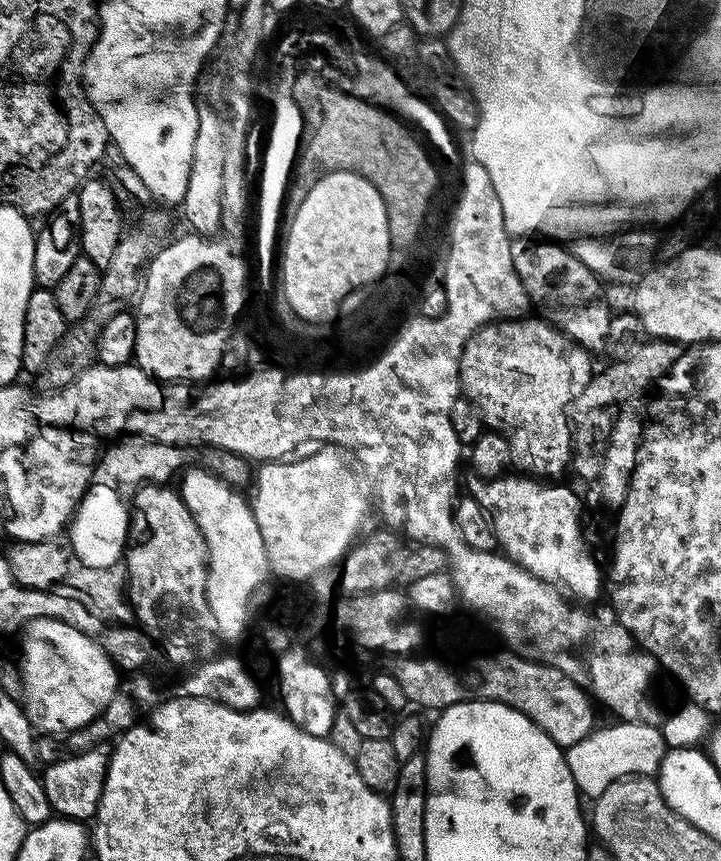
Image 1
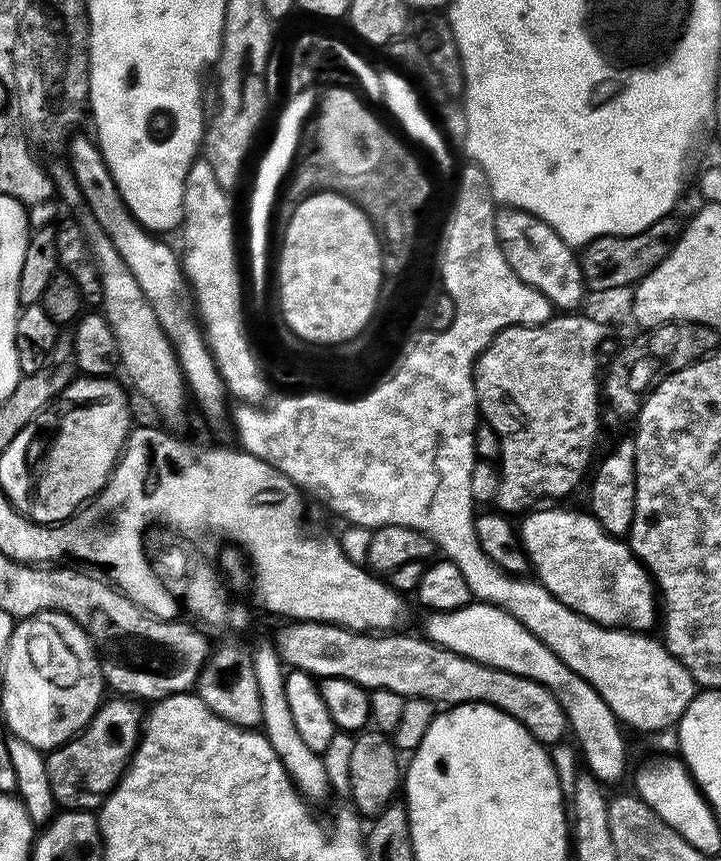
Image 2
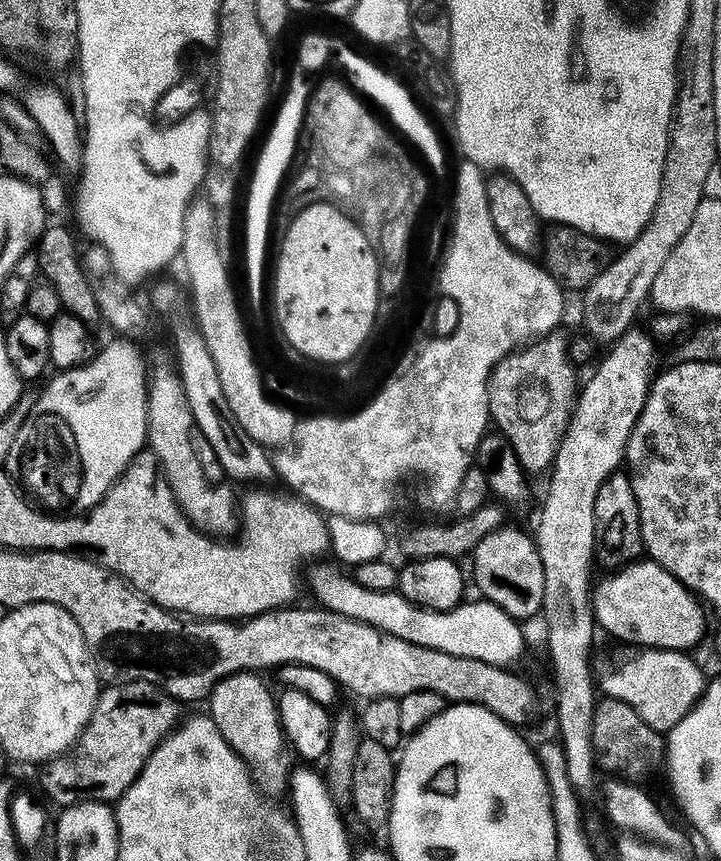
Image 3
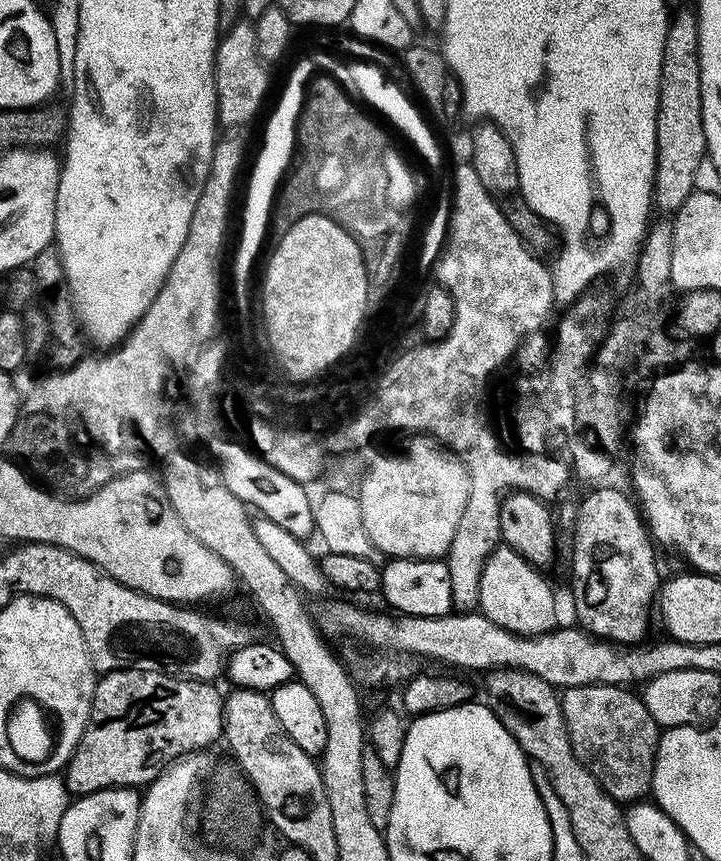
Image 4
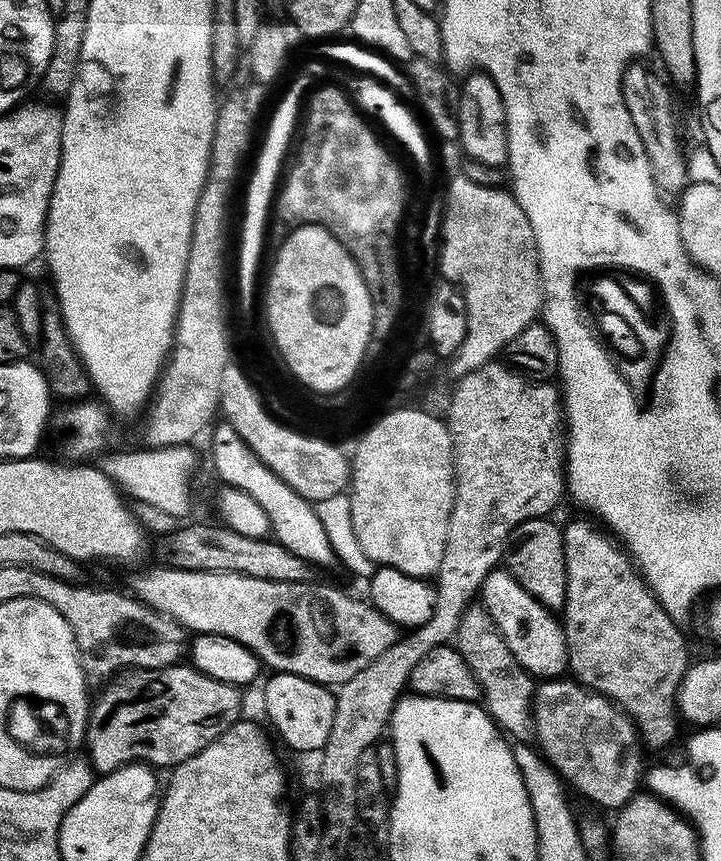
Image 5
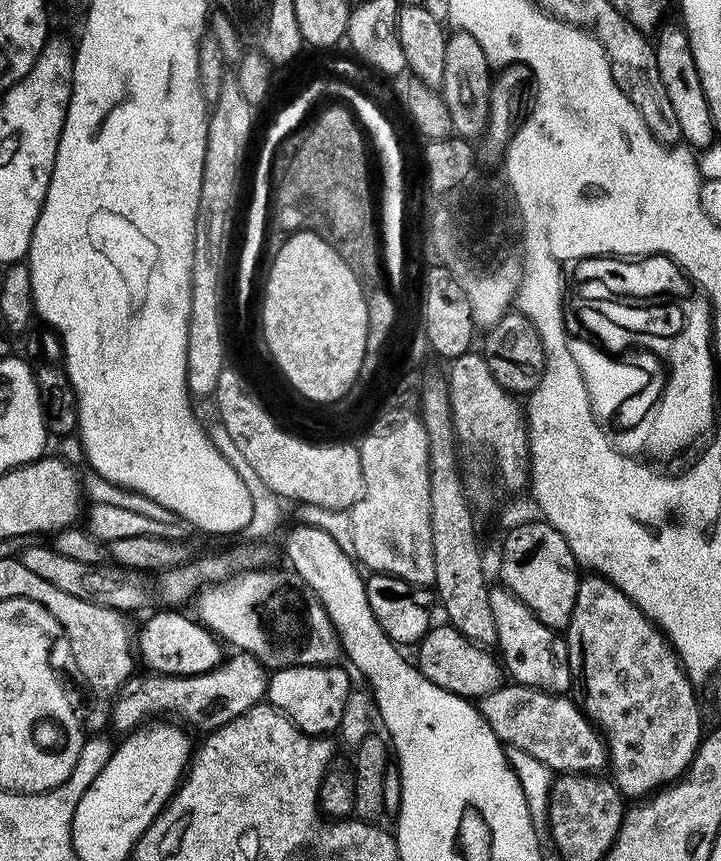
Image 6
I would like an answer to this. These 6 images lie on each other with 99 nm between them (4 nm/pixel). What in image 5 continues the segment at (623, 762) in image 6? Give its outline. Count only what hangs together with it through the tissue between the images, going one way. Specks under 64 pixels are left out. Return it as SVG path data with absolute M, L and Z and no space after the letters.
M591 519L588 520L572 520L568 525L565 523L562 528L564 533L564 557L566 558L566 602L562 609L562 623L566 646L568 647L567 671L571 673L577 683L607 697L621 711L625 712L636 725L643 747L645 744L648 748L664 748L676 736L676 720L678 721L676 693L680 691L680 684L684 681L684 675L688 673L690 667L688 644L684 641L683 634L680 633L681 625L673 620L670 613L658 602L658 598L651 592L648 588L648 583L641 576L640 569L633 564L631 556L599 523L593 522Z

